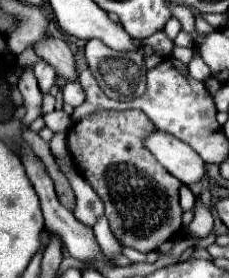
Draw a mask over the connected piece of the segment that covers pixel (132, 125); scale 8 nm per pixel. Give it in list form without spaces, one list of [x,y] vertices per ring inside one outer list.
[[[103,109],[79,119],[67,131],[73,163],[101,197],[113,235],[123,245],[141,253],[155,251],[161,243],[169,241],[181,229],[183,215],[179,207],[179,189],[183,183],[143,147],[143,137],[151,129],[155,125],[139,109]]]

